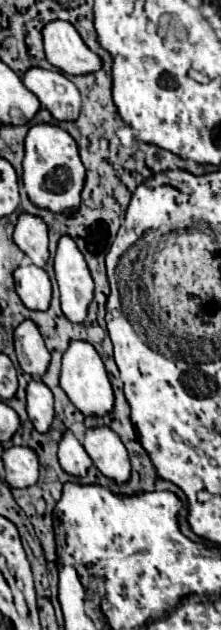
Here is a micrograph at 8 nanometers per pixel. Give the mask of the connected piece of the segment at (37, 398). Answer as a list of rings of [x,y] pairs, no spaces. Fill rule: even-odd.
[[[32,379],[26,387],[28,397],[28,417],[34,423],[34,427],[40,433],[46,433],[50,429],[52,417],[54,417],[54,395],[48,387],[44,387],[42,381]]]

